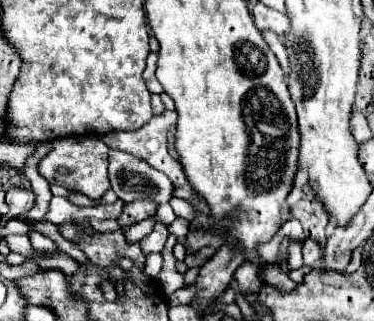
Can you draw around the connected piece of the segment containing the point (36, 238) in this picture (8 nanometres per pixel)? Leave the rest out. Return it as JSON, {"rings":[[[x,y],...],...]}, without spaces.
{"rings":[[[36,231],[29,232],[29,238],[33,248],[41,252],[58,252],[54,242]]]}

